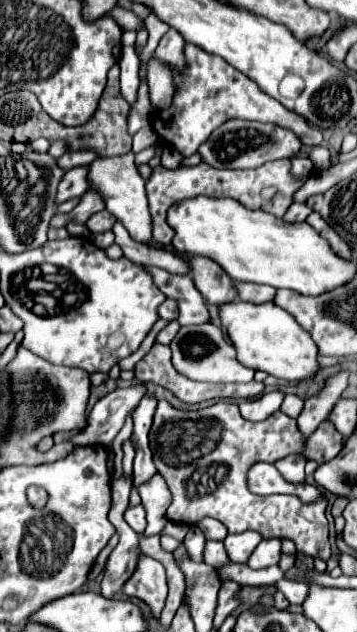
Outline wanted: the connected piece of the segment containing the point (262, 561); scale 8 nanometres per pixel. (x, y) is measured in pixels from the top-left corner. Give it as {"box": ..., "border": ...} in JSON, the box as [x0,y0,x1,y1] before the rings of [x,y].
{"box":[247,539,281,569],"border":[[[263,539],[257,549],[251,553],[247,565],[251,569],[261,569],[261,567],[271,567],[277,565],[281,557],[281,541],[279,539]]]}

